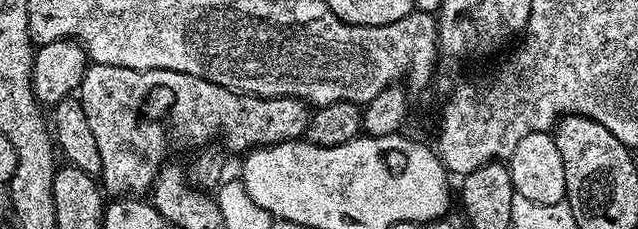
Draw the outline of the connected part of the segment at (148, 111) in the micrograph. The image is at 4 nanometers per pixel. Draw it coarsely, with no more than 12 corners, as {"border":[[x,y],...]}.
{"border":[[94,62],[77,89],[102,187],[146,193],[171,136],[300,139],[306,100]]}

